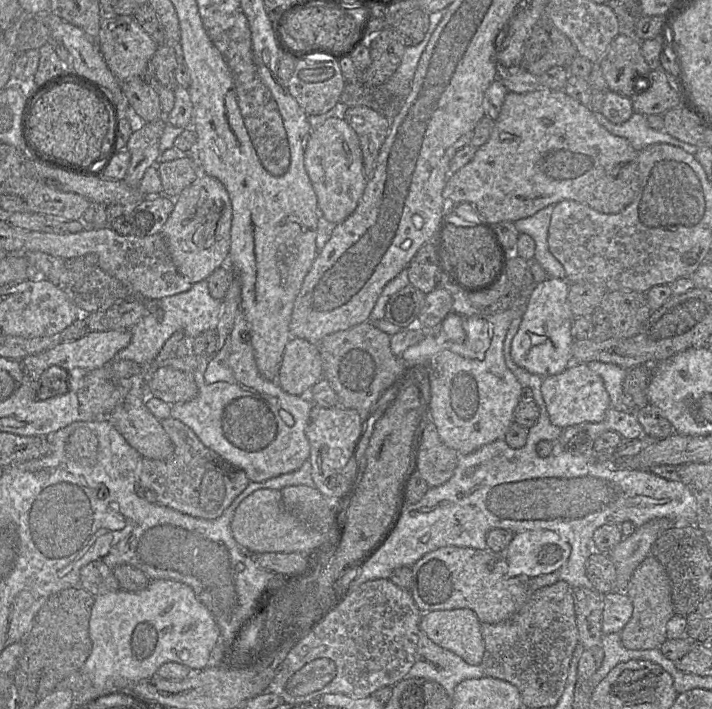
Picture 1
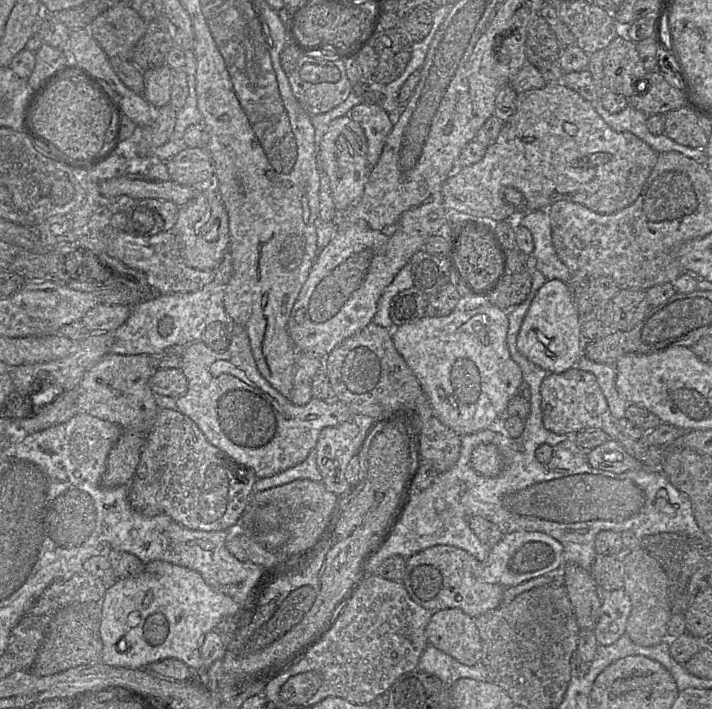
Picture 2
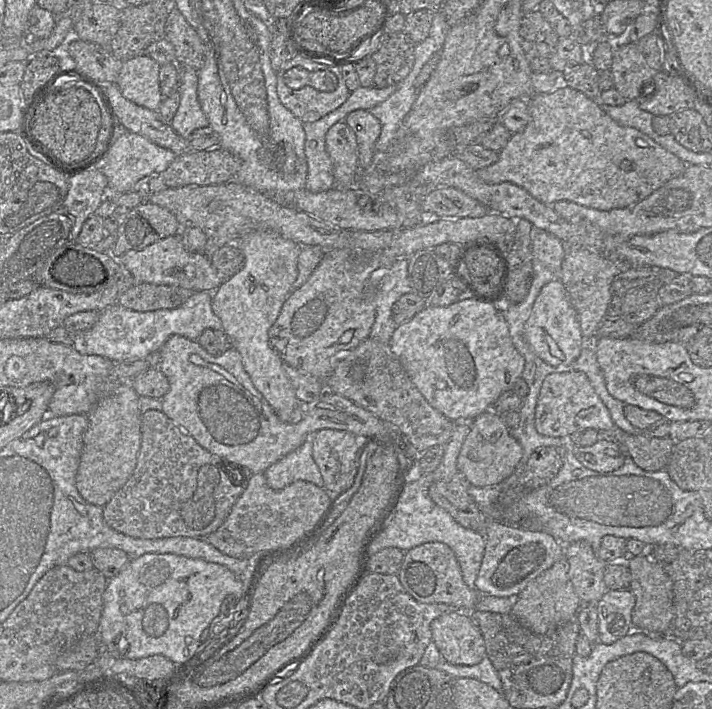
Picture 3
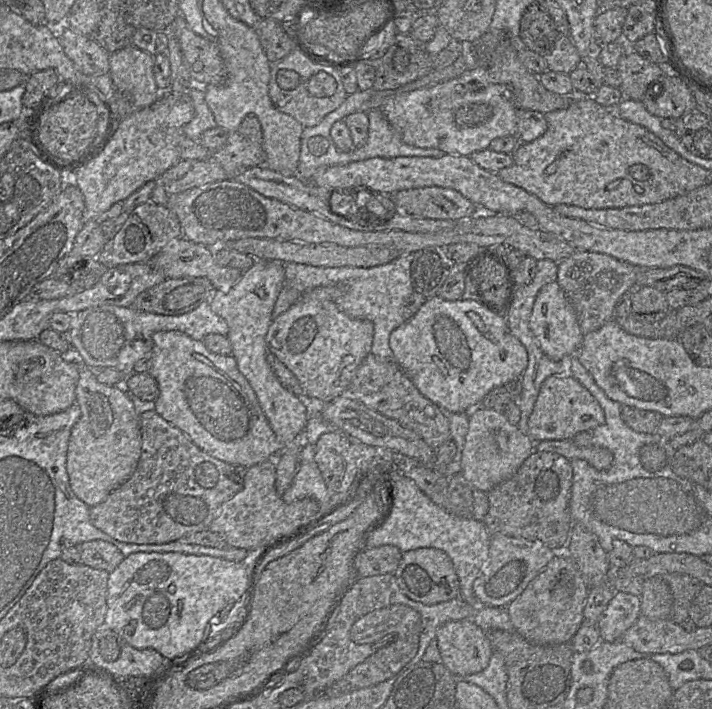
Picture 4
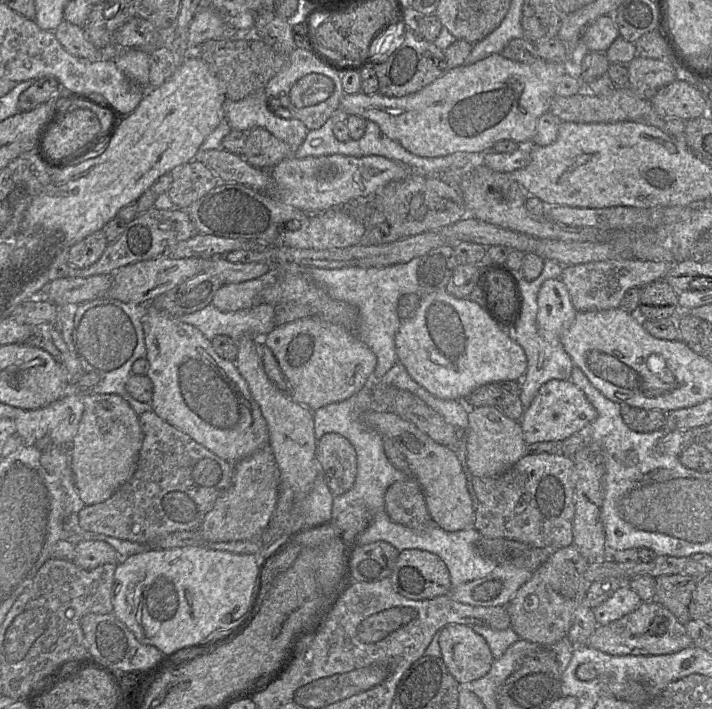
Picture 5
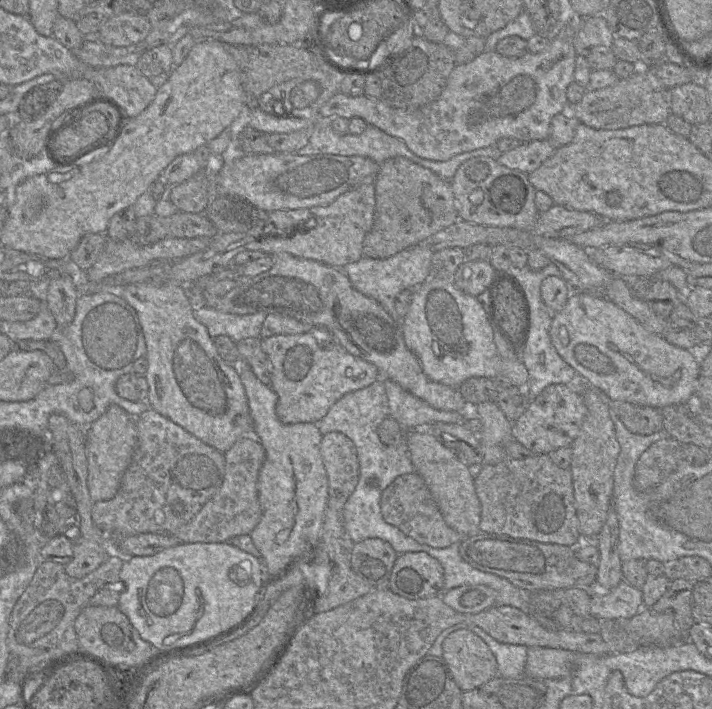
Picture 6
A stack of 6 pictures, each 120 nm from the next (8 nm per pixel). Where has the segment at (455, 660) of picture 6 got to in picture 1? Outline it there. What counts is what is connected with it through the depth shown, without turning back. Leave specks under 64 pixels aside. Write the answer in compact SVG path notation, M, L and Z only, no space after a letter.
M466 608L422 613L420 630L436 645L453 652L469 665L481 664L485 645L481 622Z

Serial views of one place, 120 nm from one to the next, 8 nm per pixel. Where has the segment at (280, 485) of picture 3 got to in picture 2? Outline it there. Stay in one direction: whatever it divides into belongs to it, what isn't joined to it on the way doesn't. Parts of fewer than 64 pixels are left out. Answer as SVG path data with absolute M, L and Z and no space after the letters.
M313 448L304 460L295 466L272 476L257 479L252 487L252 492L263 491L301 478L322 482L322 475L317 467L316 455Z

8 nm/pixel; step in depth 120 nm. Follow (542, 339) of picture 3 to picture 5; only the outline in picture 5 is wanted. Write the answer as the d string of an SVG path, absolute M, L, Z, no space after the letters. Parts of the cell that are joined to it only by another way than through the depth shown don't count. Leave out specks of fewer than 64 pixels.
M560 278L543 282L538 293L537 323L548 339L559 339L577 313L568 289Z

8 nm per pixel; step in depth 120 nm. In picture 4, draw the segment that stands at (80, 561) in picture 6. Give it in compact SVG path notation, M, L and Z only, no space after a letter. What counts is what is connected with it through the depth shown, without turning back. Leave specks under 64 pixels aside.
M93 540L78 545L81 564L111 573L125 558L113 544L103 540Z

